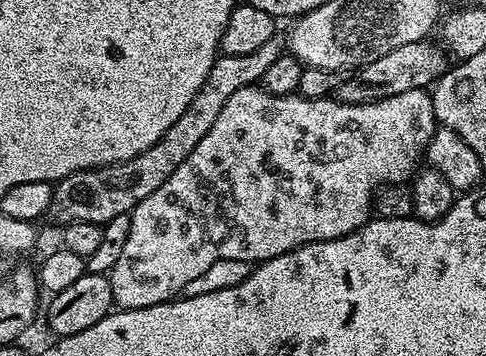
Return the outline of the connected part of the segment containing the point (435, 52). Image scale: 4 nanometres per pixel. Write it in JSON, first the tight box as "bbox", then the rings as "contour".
{"bbox":[337,40,449,104],"contour":[[[431,40],[401,44],[401,48],[393,48],[393,52],[385,52],[385,56],[365,63],[350,76],[344,77],[337,91],[339,101],[365,104],[389,96],[401,96],[401,92],[430,87],[435,79],[441,77],[449,69],[448,55],[438,45],[436,46],[431,43]]]}

